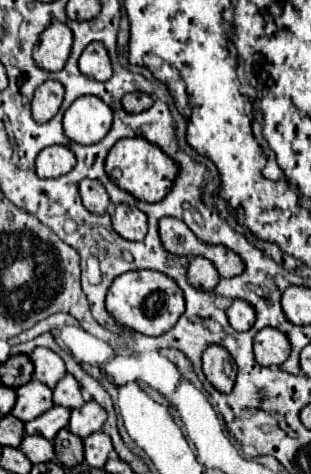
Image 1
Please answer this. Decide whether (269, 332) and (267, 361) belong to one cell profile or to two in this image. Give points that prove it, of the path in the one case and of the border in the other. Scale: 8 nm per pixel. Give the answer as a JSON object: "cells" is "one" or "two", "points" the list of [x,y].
{"cells":"one","points":[[269,347]]}

